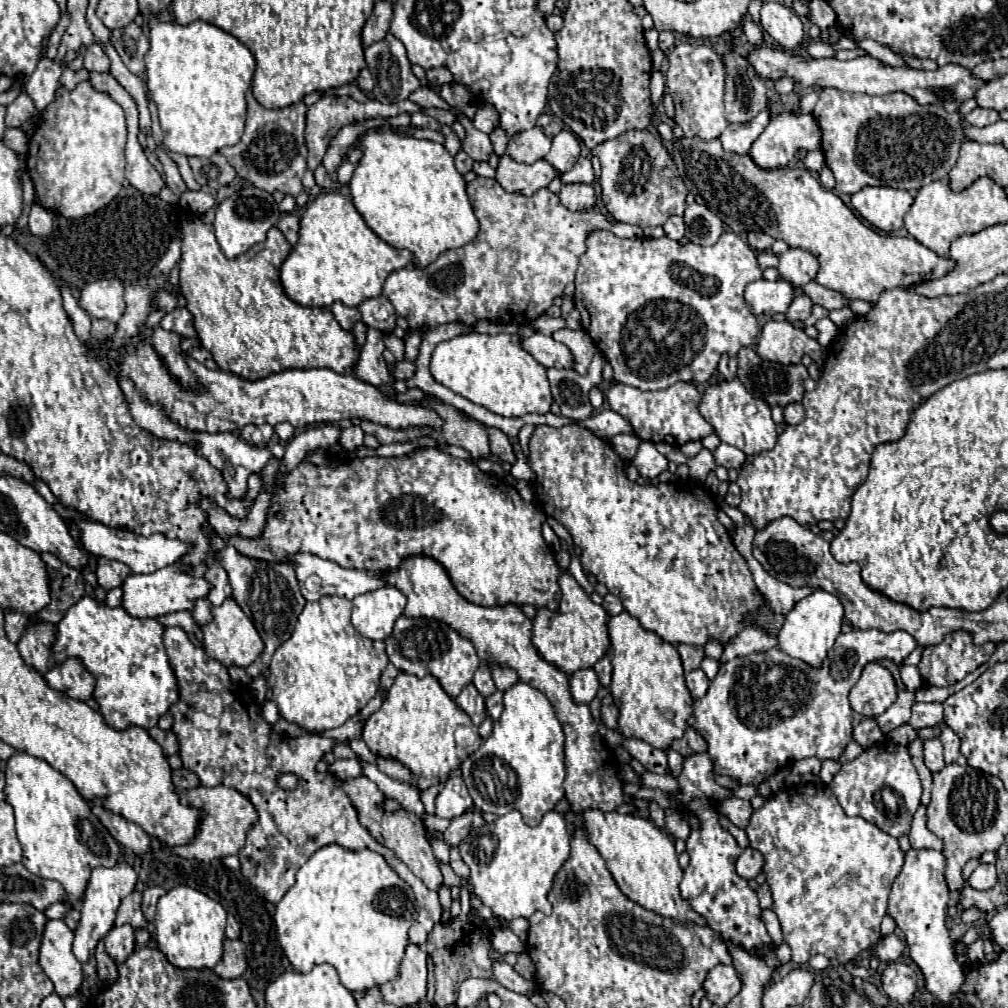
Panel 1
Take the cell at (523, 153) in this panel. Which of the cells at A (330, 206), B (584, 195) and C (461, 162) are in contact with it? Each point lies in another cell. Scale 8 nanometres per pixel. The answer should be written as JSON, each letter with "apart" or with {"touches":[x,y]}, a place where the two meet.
{"A":"apart","B":"apart","C":"apart"}

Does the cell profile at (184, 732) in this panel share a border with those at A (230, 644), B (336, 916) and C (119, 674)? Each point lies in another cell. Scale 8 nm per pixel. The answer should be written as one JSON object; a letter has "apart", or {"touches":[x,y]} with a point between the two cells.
{"A":{"touches":[213,658]},"B":{"touches":[361,850]},"C":{"touches":[172,669]}}

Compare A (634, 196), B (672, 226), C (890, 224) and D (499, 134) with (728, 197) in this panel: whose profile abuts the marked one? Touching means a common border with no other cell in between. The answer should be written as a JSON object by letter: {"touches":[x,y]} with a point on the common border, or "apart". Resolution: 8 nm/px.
{"A":{"touches":[678,173]},"B":"apart","C":{"touches":[882,231]},"D":"apart"}

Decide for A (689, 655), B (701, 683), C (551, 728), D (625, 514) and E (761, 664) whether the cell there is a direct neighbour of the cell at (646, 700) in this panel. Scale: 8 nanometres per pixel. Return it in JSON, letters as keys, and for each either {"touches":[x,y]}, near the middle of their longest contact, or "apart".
{"A":{"touches":[680,659]},"B":{"touches":[687,688]},"C":"apart","D":{"touches":[648,629]},"E":{"touches":[691,713]}}

